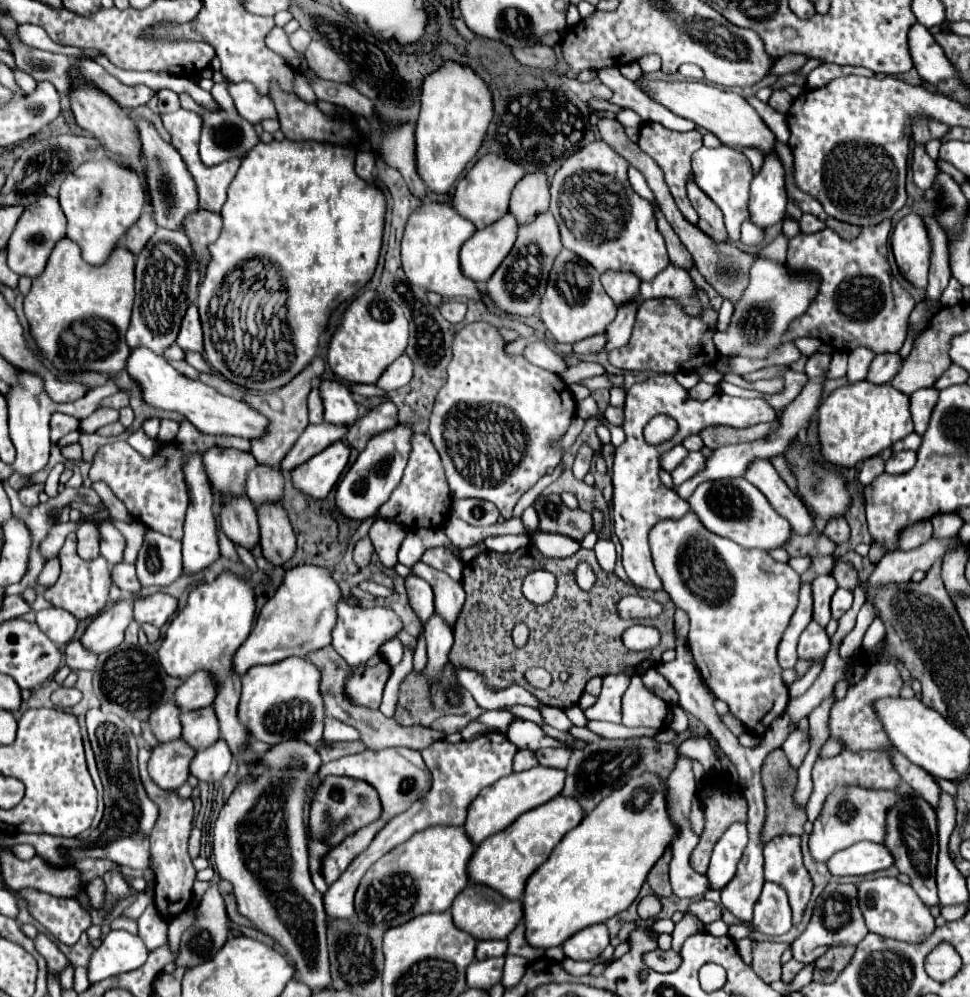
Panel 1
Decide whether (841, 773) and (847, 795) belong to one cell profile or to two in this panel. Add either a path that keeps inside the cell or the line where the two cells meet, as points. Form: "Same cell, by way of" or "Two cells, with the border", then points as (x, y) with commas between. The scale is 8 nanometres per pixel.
Two cells, with the border (814, 823), (814, 820), (822, 811), (828, 794), (834, 788), (858, 785), (864, 788), (895, 790)

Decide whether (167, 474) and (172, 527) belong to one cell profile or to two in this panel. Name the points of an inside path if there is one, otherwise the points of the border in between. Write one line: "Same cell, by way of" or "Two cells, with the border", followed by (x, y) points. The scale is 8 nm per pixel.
Same cell, by way of (169, 521)

